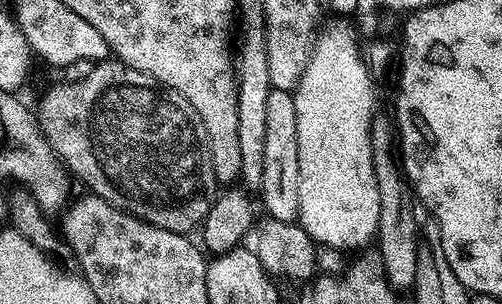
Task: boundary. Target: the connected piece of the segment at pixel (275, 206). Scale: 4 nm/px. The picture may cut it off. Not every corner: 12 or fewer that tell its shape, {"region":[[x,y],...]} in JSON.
{"region":[[268,94],[260,195],[265,211],[297,221],[294,97]]}

